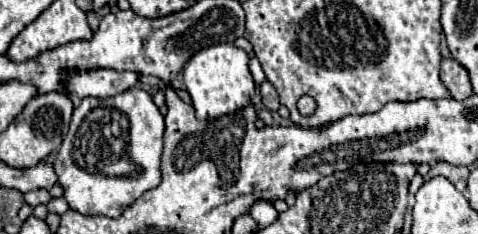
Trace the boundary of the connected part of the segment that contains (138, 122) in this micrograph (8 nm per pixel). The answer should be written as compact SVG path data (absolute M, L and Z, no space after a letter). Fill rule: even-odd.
M130 88L106 100L84 98L74 108L70 130L54 160L54 172L72 210L118 218L136 198L160 184L162 148L164 116L148 92ZM120 160L128 160L126 172L116 172Z

